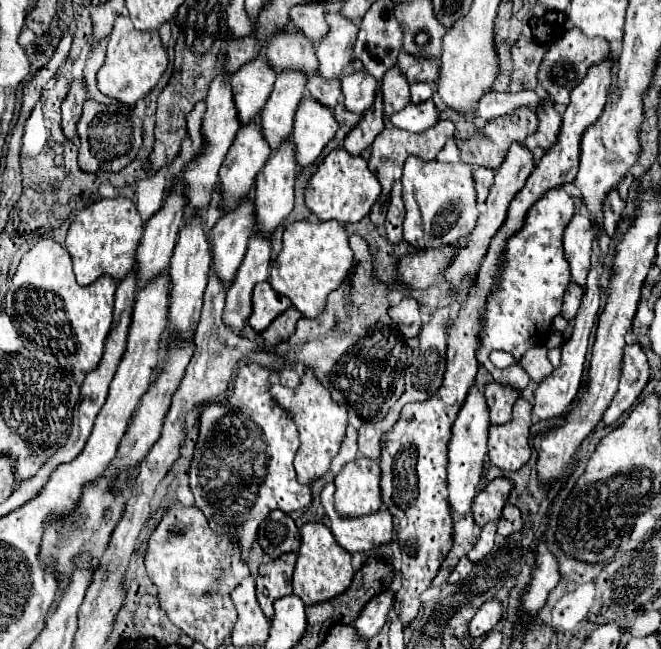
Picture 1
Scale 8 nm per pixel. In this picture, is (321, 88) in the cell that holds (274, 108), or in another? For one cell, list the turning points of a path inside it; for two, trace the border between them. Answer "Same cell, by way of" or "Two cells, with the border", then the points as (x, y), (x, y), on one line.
Two cells, with the border (307, 94), (306, 86), (308, 83), (308, 76)

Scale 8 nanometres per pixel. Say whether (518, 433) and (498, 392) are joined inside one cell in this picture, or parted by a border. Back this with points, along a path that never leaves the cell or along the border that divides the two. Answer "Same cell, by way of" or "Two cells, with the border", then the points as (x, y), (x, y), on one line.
Two cells, with the border (490, 424), (507, 423), (507, 421), (509, 421), (509, 419), (511, 419), (512, 417), (513, 405), (515, 404), (515, 401), (520, 397)

